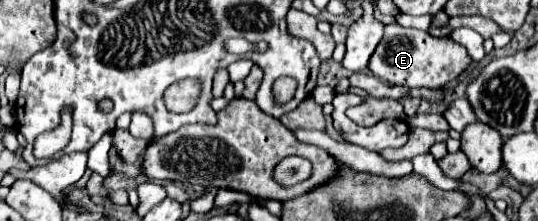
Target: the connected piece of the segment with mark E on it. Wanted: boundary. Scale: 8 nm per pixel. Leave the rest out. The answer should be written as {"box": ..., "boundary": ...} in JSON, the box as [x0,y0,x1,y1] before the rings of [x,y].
{"box":[369,22,473,88],"boundary":[[[393,22],[385,26],[385,38],[379,42],[373,58],[369,60],[369,70],[389,84],[401,84],[409,88],[443,88],[463,70],[467,70],[471,62],[473,60],[467,48],[453,42],[451,38],[435,38],[429,32],[417,28],[403,28]]]}

